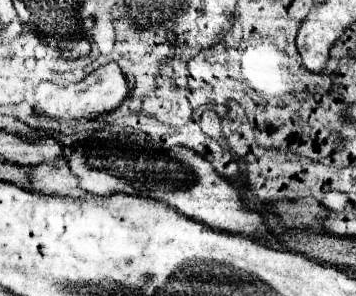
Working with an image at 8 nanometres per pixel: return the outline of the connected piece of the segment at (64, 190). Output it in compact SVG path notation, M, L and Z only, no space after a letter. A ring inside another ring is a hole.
M58 157L52 165L40 163L38 167L28 167L28 177L32 183L32 189L42 193L58 193L68 197L86 197L86 193L78 187L76 177L68 169L68 163L64 157Z

